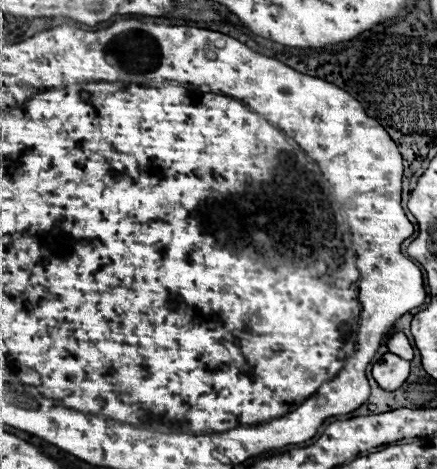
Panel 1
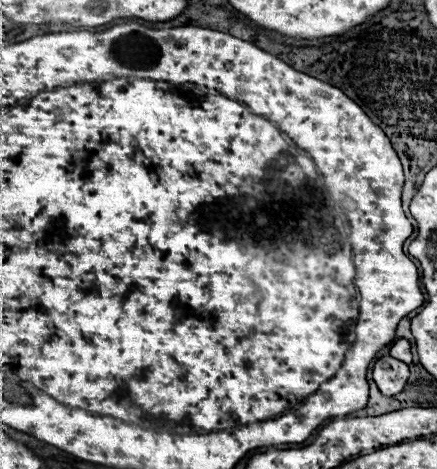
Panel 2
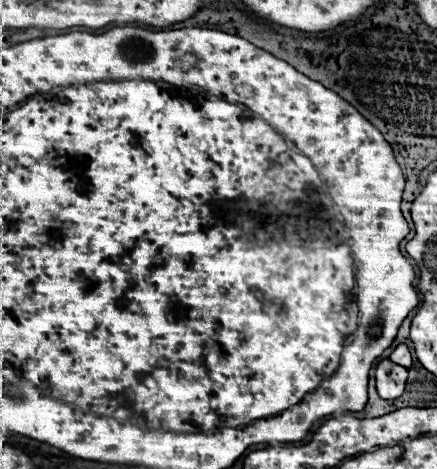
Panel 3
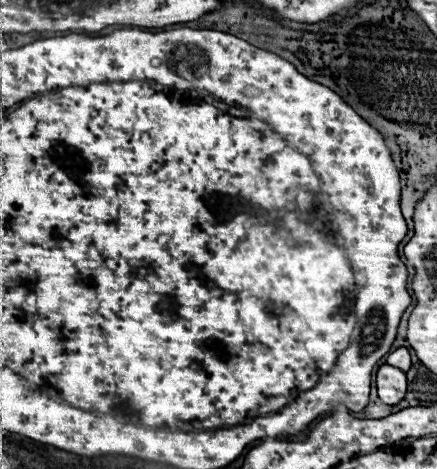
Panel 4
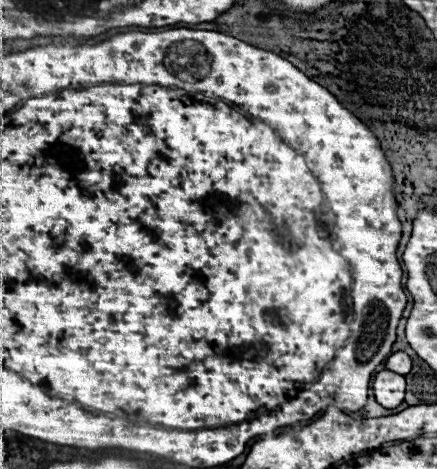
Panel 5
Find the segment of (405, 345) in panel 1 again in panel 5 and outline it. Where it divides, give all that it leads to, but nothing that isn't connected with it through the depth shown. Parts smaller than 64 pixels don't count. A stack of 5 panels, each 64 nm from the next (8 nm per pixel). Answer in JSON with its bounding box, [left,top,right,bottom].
[386,352,412,374]

